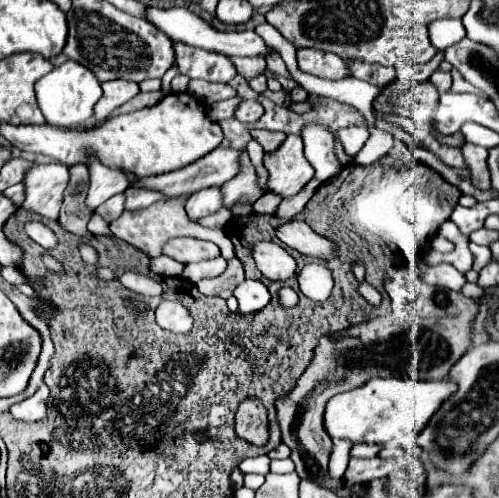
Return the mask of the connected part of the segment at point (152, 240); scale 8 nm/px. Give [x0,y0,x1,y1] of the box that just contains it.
[109,195,235,259]

